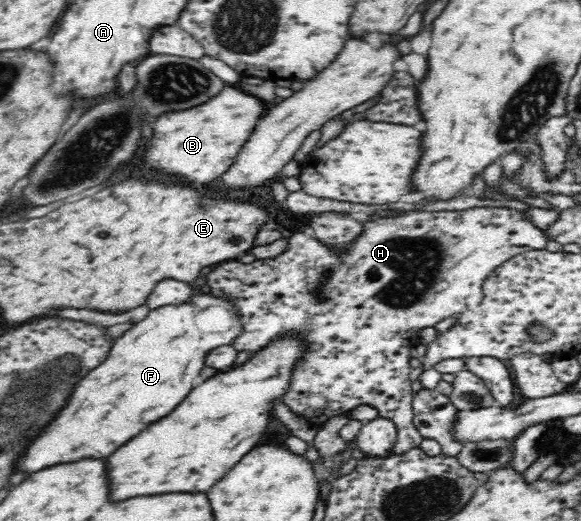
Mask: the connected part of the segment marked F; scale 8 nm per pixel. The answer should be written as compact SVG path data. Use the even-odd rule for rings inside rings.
M202 282L197 284L196 292L191 294L183 303L167 304L150 309L143 319L135 322L121 337L117 338L109 357L89 371L75 389L69 407L95 407L95 409L63 409L61 415L47 427L41 437L29 447L27 457L21 463L21 469L39 471L49 467L51 463L75 461L81 457L107 457L117 451L123 443L143 431L149 423L165 417L171 409L175 409L185 395L189 395L195 377L199 377L201 369L205 366L205 357L211 349L221 345L231 345L241 337L245 331L241 314L237 304L227 298L213 294Z

